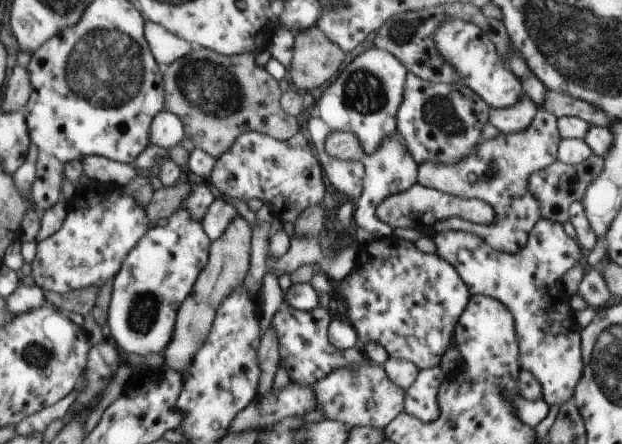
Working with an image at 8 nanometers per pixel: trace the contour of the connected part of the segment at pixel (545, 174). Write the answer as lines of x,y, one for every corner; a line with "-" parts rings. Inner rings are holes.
593,153
582,163
567,165
561,161
554,161
552,164
541,168
530,176
530,191
532,196
538,201
541,215
546,220
563,224
568,221
568,211
571,203
582,200
588,184
596,180
603,166
603,157

